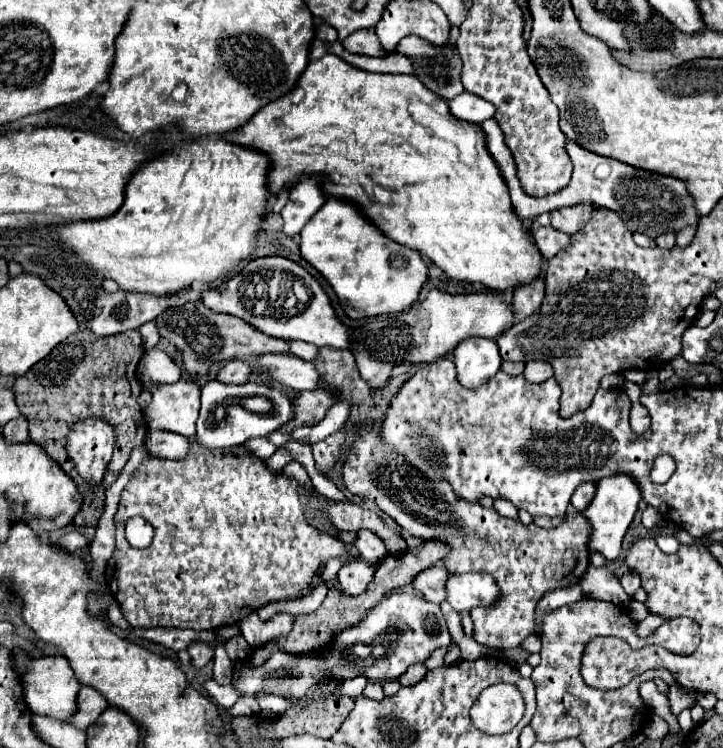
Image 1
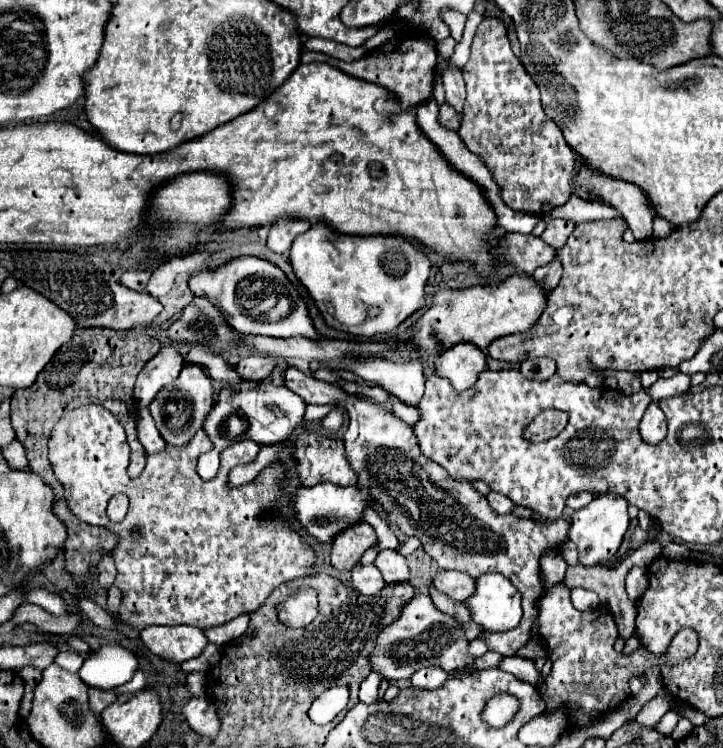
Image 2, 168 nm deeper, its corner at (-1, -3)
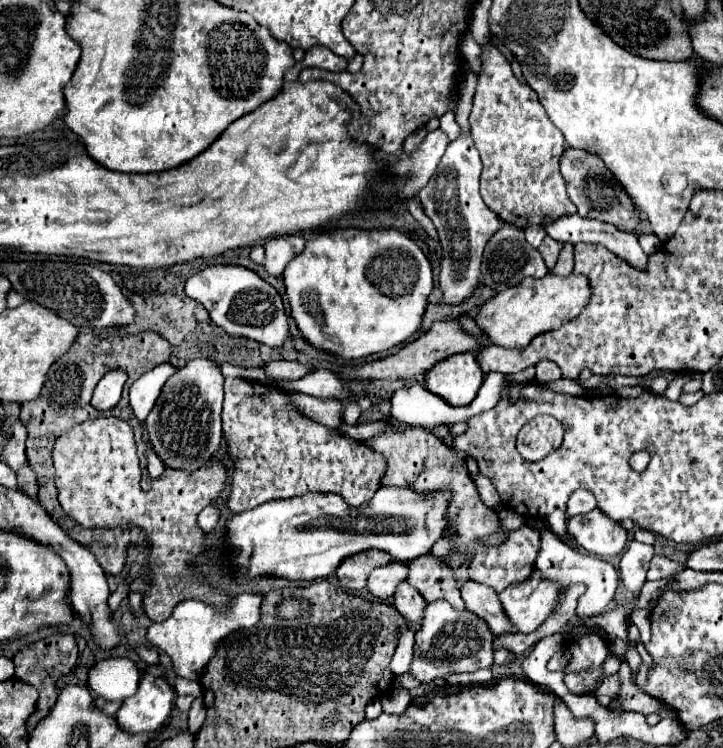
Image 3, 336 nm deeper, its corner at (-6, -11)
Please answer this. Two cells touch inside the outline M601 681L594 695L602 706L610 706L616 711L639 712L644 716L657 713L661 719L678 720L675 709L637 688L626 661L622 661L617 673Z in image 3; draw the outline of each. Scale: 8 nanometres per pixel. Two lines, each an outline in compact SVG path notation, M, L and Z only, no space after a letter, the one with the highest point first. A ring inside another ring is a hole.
M622 661L618 673L621 688L613 701L610 702L611 710L639 712L644 716L657 713L661 719L678 720L675 709L671 709L664 702L652 698L637 688L626 661Z
M615 672L615 674L603 678L601 684L597 686L598 688L594 691L597 701L602 706L610 706L610 702L612 702L618 694L618 691L621 688L621 681L618 674L618 672Z

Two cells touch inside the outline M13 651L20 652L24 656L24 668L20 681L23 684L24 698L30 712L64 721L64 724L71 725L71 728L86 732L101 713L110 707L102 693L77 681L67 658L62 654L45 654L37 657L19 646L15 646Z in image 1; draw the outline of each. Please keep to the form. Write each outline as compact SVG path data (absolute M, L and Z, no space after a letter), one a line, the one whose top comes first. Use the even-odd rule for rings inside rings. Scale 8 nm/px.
M15 646L13 651L20 652L24 656L24 668L20 681L23 684L24 698L30 712L66 721L76 711L76 697L82 687L67 658L62 654L45 654L37 657L19 646Z
M82 685L76 697L76 711L64 721L64 724L86 732L88 727L97 721L107 707L110 707L109 702L103 697L102 693L93 687Z

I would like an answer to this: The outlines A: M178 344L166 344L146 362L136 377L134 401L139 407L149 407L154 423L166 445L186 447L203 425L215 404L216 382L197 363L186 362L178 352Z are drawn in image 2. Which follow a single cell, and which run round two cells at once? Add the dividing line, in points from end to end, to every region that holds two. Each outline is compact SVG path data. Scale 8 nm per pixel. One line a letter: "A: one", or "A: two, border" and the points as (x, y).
A: two, border (186, 362), (173, 381), (167, 383), (157, 392), (150, 401), (149, 406)

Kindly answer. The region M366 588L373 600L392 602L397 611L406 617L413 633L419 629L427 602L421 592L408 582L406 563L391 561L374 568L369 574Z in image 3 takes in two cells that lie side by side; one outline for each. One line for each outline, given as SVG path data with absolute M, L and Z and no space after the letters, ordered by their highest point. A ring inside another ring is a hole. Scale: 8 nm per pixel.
M391 561L384 566L374 568L369 574L366 588L373 600L393 602L400 580L408 579L406 563Z
M408 579L400 580L392 604L398 612L402 612L402 616L406 617L408 627L413 633L419 629L427 602Z

